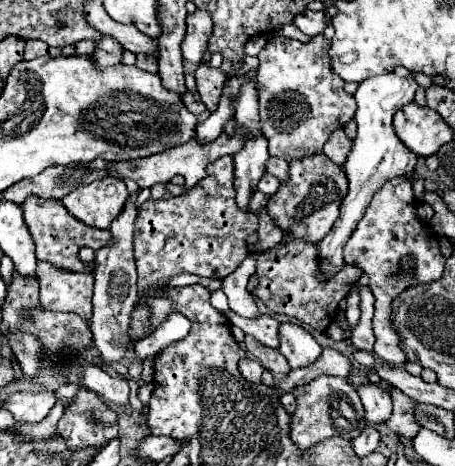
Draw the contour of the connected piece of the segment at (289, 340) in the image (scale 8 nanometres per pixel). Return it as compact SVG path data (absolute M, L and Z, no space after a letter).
M282 323L278 335L280 335L278 351L288 359L288 365L292 369L314 363L322 353L322 347L318 345L318 341L300 325Z

